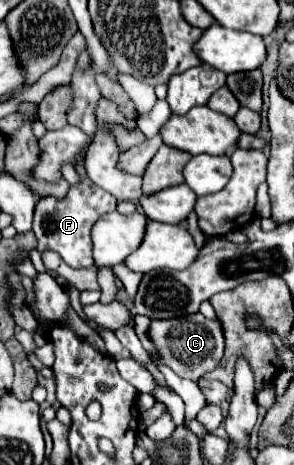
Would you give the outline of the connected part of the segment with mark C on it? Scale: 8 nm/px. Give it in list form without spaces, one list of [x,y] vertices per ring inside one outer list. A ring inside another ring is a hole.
[[[202,313],[176,317],[176,319],[164,319],[164,321],[152,321],[148,335],[156,343],[156,349],[162,361],[176,375],[184,375],[192,381],[198,381],[204,373],[212,371],[224,355],[224,333],[222,333],[220,321],[210,321]]]

